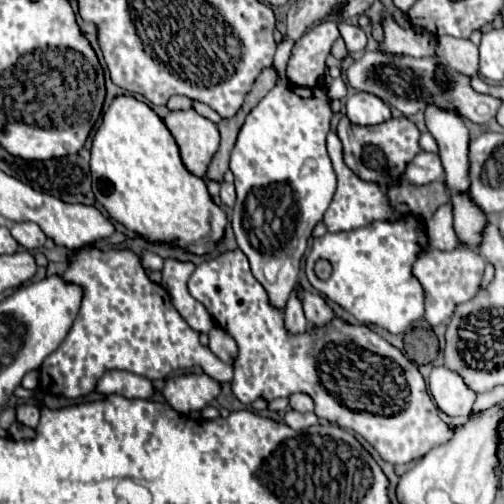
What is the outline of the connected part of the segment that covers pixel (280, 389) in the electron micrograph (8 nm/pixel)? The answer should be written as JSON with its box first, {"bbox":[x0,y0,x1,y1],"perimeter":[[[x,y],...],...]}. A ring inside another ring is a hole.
{"bbox":[189,250,451,464],"perimeter":[[[241,250],[225,252],[215,260],[203,262],[189,278],[189,292],[219,324],[209,332],[211,352],[237,354],[239,346],[231,388],[243,404],[251,404],[257,398],[271,402],[295,392],[309,394],[319,418],[341,428],[353,428],[391,464],[407,464],[449,440],[451,430],[439,418],[439,408],[427,394],[417,364],[365,326],[351,326],[335,318],[325,328],[309,328],[299,298],[299,284],[287,300],[283,320],[283,312],[277,312],[269,304],[265,288],[251,274]],[[285,330],[305,336],[289,336]]]}

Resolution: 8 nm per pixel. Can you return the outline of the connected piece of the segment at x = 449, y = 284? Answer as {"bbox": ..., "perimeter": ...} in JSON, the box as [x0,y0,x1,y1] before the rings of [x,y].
{"bbox":[413,246,485,326],"perimeter":[[[459,246],[451,252],[441,252],[435,248],[423,250],[413,264],[413,276],[421,282],[425,292],[425,320],[429,320],[431,326],[449,320],[449,316],[459,304],[469,302],[479,292],[483,268],[485,260],[467,246]]]}

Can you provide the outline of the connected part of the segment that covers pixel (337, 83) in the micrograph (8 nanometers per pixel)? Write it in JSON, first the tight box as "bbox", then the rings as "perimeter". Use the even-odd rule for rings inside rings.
{"bbox":[329,78,347,100],"perimeter":[[[335,78],[333,82],[331,82],[331,86],[329,86],[329,100],[343,100],[345,96],[347,96],[347,86],[345,86],[345,82],[341,80],[341,78]]]}

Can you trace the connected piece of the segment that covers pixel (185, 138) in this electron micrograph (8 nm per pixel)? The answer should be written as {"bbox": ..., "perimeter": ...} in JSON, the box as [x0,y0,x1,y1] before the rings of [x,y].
{"bbox":[165,108,219,178],"perimeter":[[[193,108],[169,112],[165,116],[165,126],[177,140],[181,150],[181,160],[195,176],[205,178],[213,154],[219,148],[217,126],[197,114]]]}

